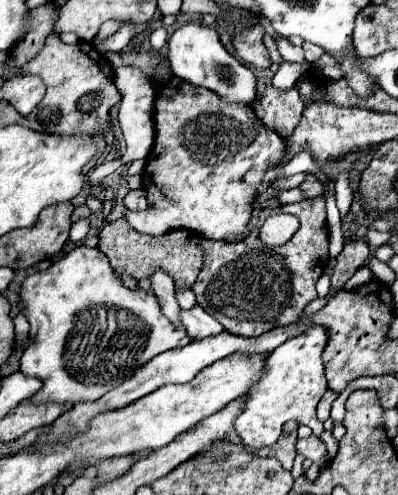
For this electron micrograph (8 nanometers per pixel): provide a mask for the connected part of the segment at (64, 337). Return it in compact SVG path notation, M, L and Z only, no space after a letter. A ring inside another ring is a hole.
M78 245L60 261L52 263L50 269L28 275L22 283L20 305L24 307L24 313L30 321L32 337L20 359L20 373L28 377L38 377L42 381L42 389L36 393L36 397L30 399L32 405L66 401L84 403L100 399L104 393L114 389L114 385L122 383L126 377L130 377L130 373L134 373L134 369L142 367L152 357L190 343L190 337L186 335L182 325L174 325L162 315L154 293L148 293L140 287L136 291L126 289L112 273L108 257L100 249L90 249L86 245ZM76 321L78 335L70 335ZM70 355L76 355L76 367L70 365Z

